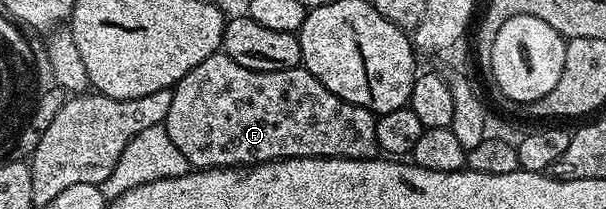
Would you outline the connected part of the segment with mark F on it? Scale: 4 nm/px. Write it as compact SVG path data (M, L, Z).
M218 51L205 58L205 62L193 66L193 70L189 70L189 74L185 74L185 78L175 85L165 127L177 150L185 154L188 165L192 169L202 170L238 168L264 164L270 160L314 156L369 160L379 152L376 119L376 113L353 102L345 102L337 98L337 94L325 90L325 86L321 86L321 82L317 82L317 78L313 78L313 74L309 74L302 66L258 72L241 66L241 62L233 62L233 58Z

